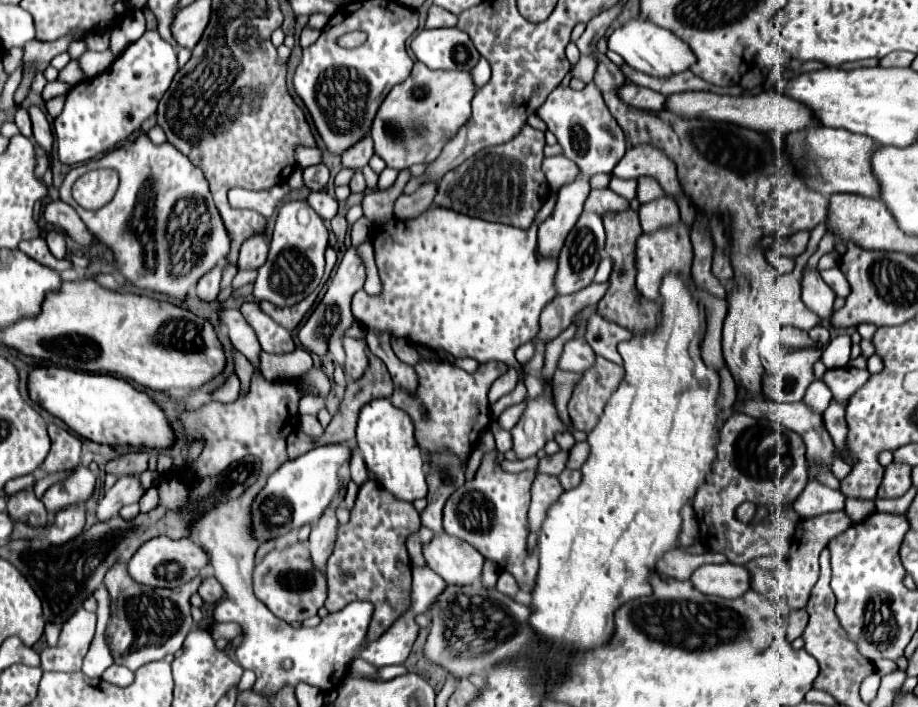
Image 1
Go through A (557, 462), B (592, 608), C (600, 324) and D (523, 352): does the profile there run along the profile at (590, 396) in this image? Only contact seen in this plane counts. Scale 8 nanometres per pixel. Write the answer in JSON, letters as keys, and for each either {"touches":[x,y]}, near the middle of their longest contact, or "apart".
{"A":"apart","B":{"touches":[608,399]},"C":{"touches":[609,360]},"D":"apart"}

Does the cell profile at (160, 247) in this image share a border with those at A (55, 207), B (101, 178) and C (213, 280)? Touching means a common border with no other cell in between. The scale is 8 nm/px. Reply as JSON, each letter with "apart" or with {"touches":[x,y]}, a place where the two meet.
{"A":{"touches":[79,217]},"B":{"touches":[88,171]},"C":{"touches":[206,273]}}

